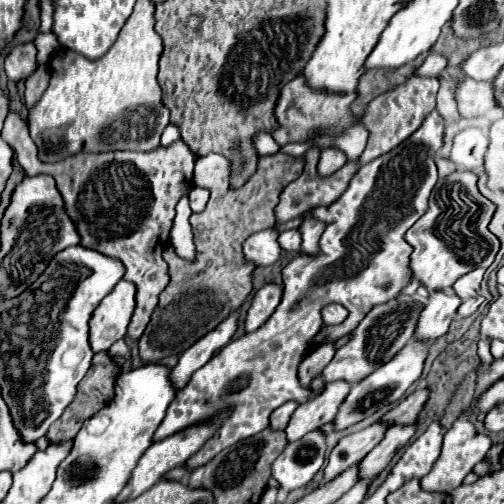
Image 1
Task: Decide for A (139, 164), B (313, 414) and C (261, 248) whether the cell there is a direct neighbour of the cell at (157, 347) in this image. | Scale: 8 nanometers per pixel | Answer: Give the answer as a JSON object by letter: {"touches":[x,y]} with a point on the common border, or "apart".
{"A":{"touches":[160,293]},"B":"apart","C":{"touches":[243,244]}}

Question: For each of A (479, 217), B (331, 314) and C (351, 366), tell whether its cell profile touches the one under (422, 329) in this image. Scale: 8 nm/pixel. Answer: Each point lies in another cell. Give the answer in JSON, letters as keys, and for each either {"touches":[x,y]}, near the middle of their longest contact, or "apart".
{"A":{"touches":[440,289]},"B":"apart","C":{"touches":[418,319]}}

